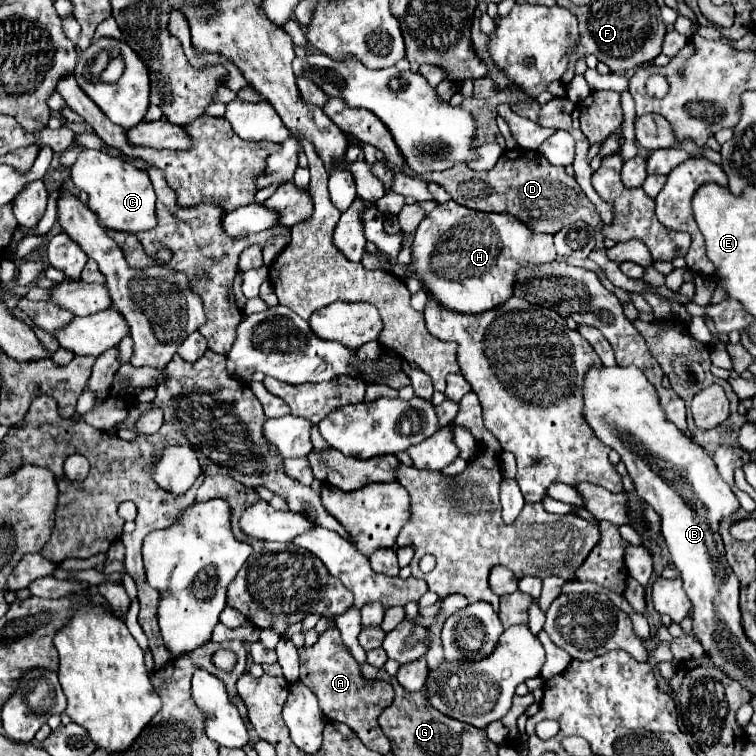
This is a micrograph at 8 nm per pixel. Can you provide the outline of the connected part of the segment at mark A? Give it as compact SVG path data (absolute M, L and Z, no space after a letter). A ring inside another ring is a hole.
M337 628L325 630L311 648L299 649L299 657L299 681L313 690L323 714L331 720L345 722L347 726L351 726L367 748L371 748L379 754L389 754L391 746L389 746L389 740L385 738L377 718L387 706L393 704L393 686L383 680L367 682L361 678L359 664L351 653L343 648ZM331 660L339 660L339 662L331 662Z

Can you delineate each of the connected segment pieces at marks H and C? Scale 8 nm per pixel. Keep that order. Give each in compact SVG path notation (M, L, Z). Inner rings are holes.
M453 200L435 206L415 230L415 240L411 246L411 266L413 274L421 282L421 286L437 298L439 306L445 310L455 310L457 314L483 314L495 306L501 306L513 296L513 278L521 266L541 266L555 260L553 236L551 234L535 234L523 222L513 218L511 214L493 214L493 212L477 212L469 210ZM465 220L479 220L479 230L465 230Z
M81 148L79 158L71 166L71 180L77 188L89 194L87 206L97 212L99 220L111 230L143 232L157 226L155 218L155 190L149 176L125 160L105 160L99 150Z

